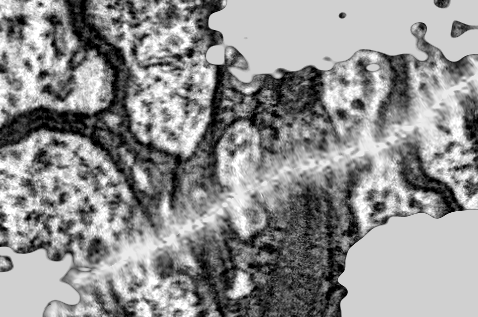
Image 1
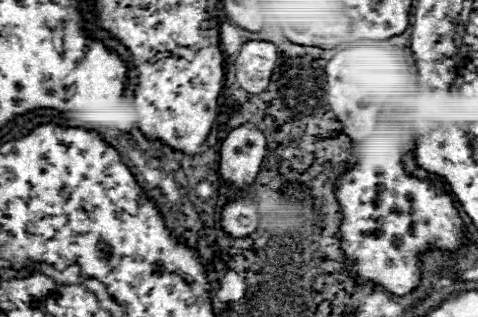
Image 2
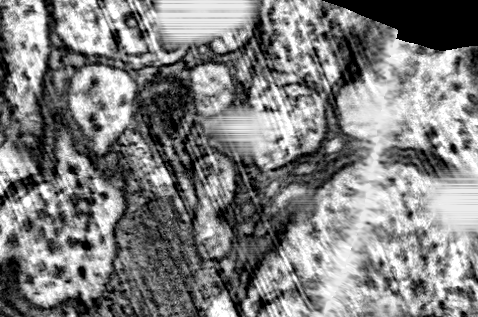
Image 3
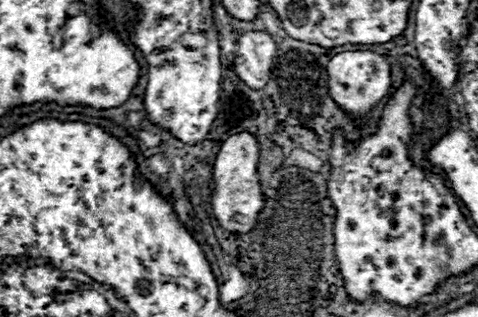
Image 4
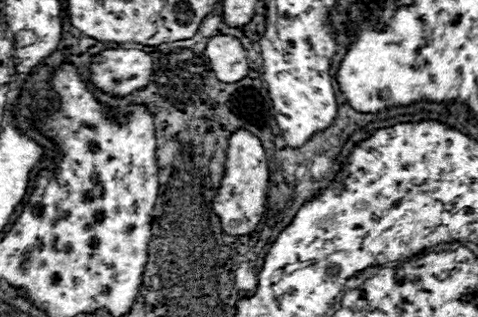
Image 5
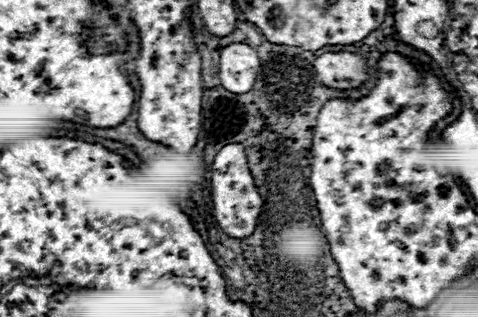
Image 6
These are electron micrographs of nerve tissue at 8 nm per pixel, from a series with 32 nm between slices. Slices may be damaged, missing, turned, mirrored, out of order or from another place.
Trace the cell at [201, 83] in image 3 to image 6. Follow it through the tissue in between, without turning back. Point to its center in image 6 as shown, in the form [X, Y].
[239, 65]

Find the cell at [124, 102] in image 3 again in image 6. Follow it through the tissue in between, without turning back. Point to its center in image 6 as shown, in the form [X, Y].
[344, 71]

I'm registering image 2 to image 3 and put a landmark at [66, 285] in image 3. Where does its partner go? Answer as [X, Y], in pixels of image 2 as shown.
[379, 275]

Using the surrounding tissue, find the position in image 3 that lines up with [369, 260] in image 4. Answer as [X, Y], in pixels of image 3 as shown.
[79, 274]

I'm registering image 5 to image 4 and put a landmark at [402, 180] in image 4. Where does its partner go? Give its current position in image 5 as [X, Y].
[79, 179]

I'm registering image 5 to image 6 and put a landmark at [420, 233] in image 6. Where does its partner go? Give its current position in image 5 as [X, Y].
[57, 253]

